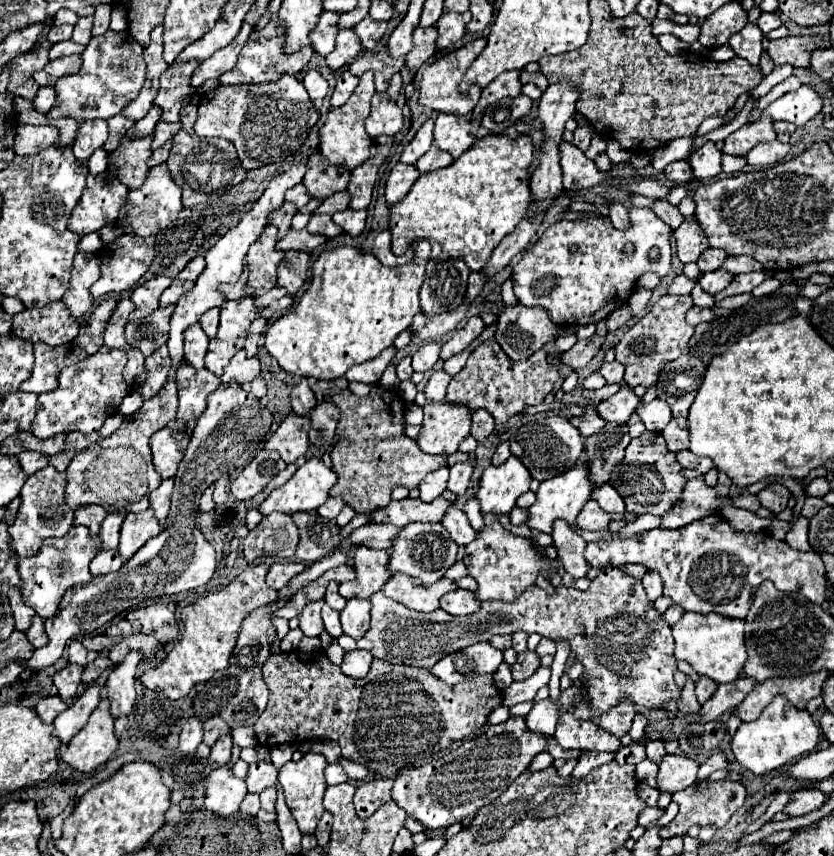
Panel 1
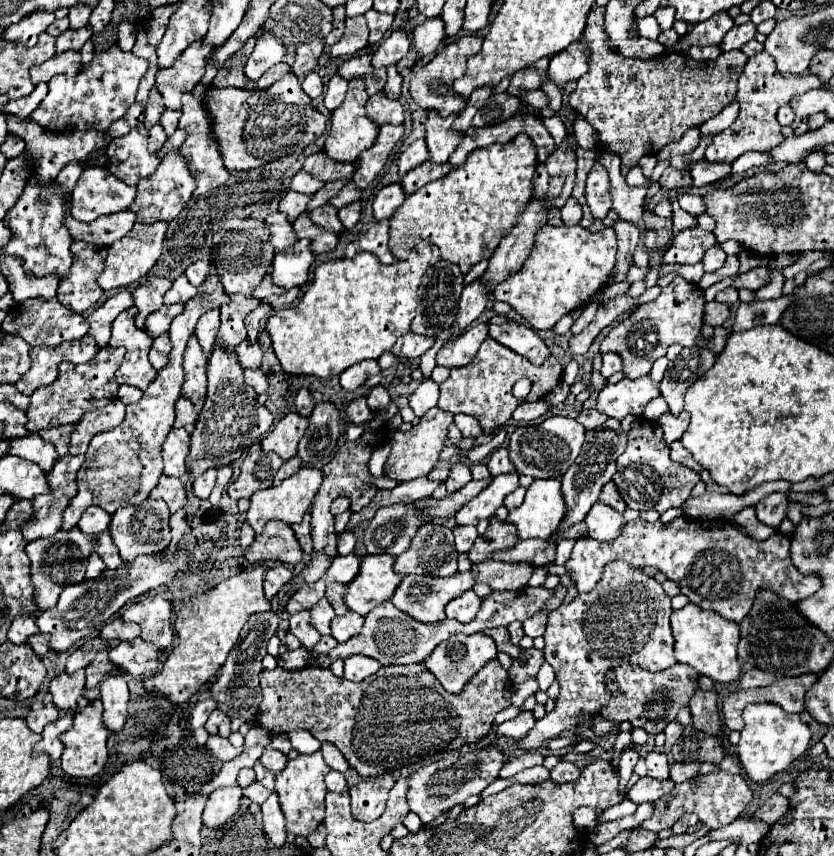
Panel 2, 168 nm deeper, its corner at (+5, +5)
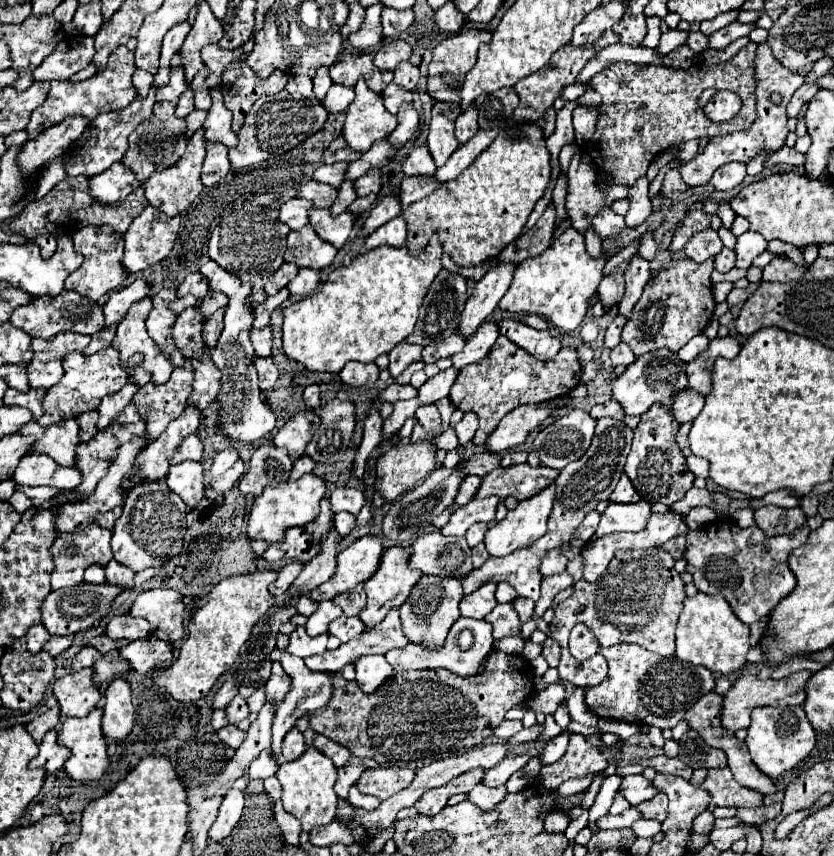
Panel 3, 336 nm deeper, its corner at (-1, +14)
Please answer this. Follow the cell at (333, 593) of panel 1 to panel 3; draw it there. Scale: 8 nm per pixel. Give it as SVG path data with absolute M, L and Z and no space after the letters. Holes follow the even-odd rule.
M356 585L354 589L350 591L344 591L340 593L336 599L334 599L346 617L356 617L364 611L364 605L366 605L366 593L364 593L364 585Z

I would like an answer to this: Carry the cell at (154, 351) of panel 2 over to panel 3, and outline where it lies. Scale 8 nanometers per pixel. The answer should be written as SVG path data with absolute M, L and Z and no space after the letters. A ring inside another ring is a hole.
M190 307L178 315L172 337L178 349L188 359L200 359L204 355L204 341L202 341L204 321L206 317L198 311L198 307Z

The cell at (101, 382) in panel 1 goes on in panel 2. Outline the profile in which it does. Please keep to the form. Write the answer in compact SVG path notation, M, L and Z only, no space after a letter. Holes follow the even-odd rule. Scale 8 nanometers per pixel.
M100 348L96 356L86 364L74 364L74 362L62 362L58 378L50 386L42 386L32 394L30 408L26 410L28 422L26 428L30 432L38 432L42 428L54 428L62 424L76 424L86 412L90 410L102 410L110 400L118 394L118 384L114 378L114 372L122 364L124 350L122 348Z

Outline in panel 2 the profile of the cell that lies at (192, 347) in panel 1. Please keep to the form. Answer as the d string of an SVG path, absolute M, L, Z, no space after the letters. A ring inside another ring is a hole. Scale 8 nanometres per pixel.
M190 336L186 352L184 352L184 384L182 396L190 398L196 406L200 406L202 398L206 396L206 362L208 356L198 346L196 336Z

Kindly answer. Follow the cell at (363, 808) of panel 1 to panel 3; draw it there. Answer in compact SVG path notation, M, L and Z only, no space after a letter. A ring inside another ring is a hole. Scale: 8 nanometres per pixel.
M374 767L362 773L358 781L358 791L362 795L374 795L378 799L388 799L396 795L400 789L408 787L414 777L414 771L404 767Z

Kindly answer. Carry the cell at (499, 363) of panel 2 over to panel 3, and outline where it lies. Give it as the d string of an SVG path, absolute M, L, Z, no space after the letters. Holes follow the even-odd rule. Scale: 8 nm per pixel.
M500 335L492 345L492 351L482 361L460 369L450 391L450 401L464 413L466 411L476 413L480 425L472 443L484 445L488 435L496 429L496 425L506 413L510 413L518 405L542 403L564 397L580 383L580 377L582 365L578 361L574 347L562 347L554 359L540 361Z

